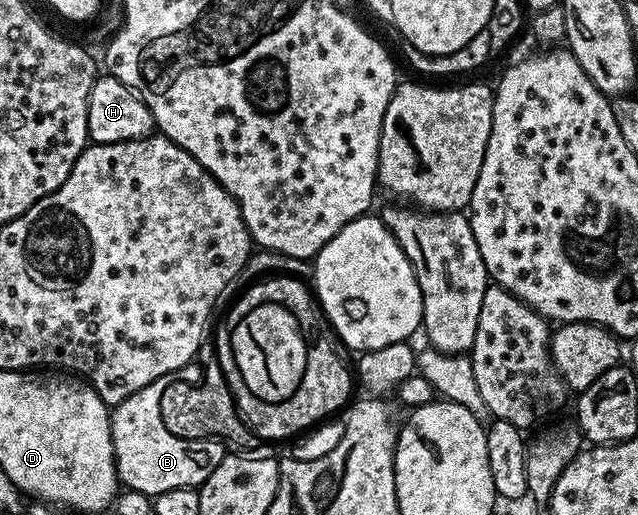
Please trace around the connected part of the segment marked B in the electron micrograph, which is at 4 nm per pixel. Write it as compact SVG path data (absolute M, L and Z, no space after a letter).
M158 379L145 385L145 389L133 392L128 399L121 401L111 411L111 436L115 450L115 468L119 474L120 484L126 490L140 491L152 497L165 493L169 489L181 489L182 487L198 489L202 487L205 480L213 473L213 469L217 469L217 465L225 454L224 444L218 438L215 438L216 440L213 437L182 440L181 437L175 437L169 433L168 429L165 429L165 424L162 421L165 408L160 404L160 396L167 382L167 379Z

